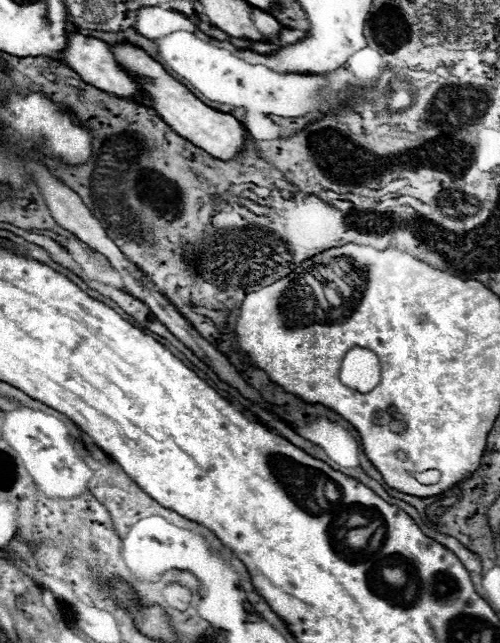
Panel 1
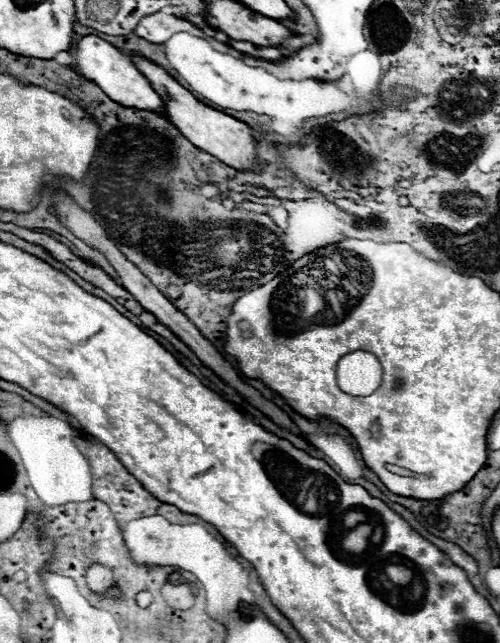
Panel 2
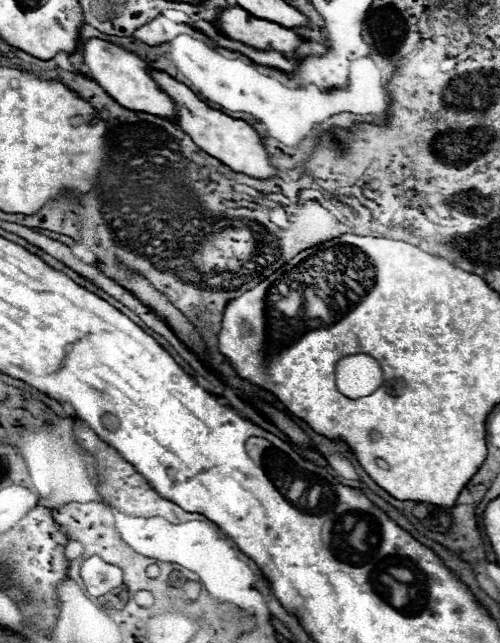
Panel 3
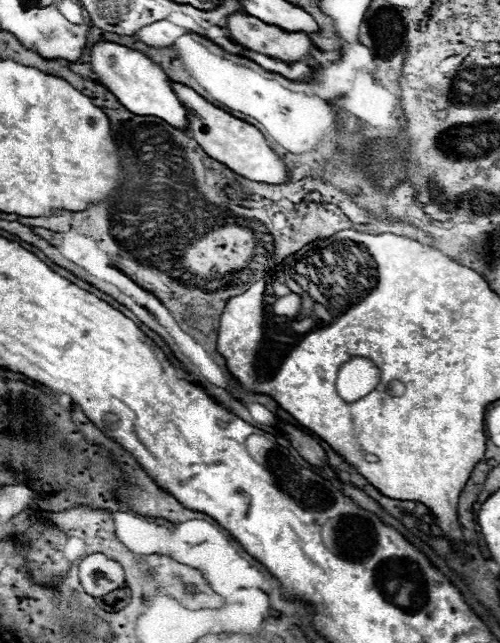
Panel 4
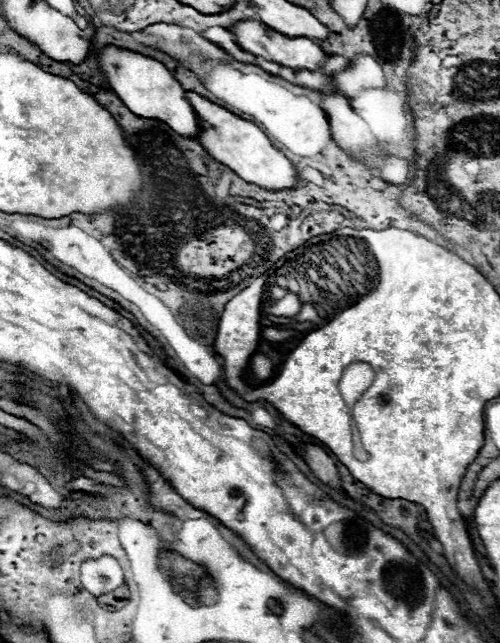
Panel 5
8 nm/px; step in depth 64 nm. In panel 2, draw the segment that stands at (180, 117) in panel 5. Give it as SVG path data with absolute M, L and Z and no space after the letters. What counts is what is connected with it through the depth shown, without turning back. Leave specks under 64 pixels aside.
M84 36L82 40L76 42L76 58L78 58L78 74L82 74L86 80L96 82L106 96L110 96L114 102L128 106L128 108L138 108L138 110L150 110L150 112L162 112L164 102L162 98L152 90L150 82L146 76L136 68L130 56L126 56L122 50L112 46L110 42L98 38L98 36Z

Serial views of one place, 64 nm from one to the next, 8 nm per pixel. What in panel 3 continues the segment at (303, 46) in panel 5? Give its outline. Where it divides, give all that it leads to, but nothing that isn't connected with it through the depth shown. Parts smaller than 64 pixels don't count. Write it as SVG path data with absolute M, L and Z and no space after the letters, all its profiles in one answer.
M240 6L222 10L216 26L220 26L232 40L238 40L262 52L274 50L286 58L294 54L304 40L294 30L278 26L276 22L254 18L250 12L242 10Z

